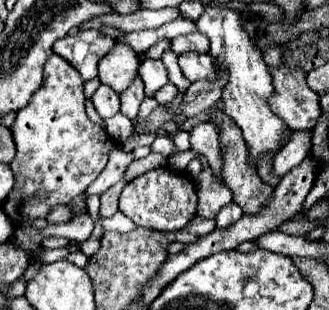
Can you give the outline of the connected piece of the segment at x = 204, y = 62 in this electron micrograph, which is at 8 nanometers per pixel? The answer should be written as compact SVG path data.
M188 52L188 54L180 54L178 56L178 64L182 68L182 74L190 80L214 80L216 78L216 70L212 64L212 56L210 54L198 54L198 52Z

